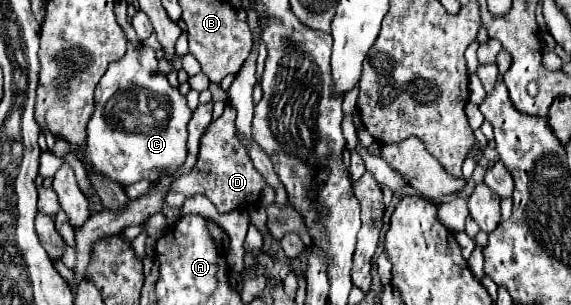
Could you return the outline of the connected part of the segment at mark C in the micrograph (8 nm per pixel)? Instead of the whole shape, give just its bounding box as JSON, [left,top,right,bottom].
[53,43,193,187]

